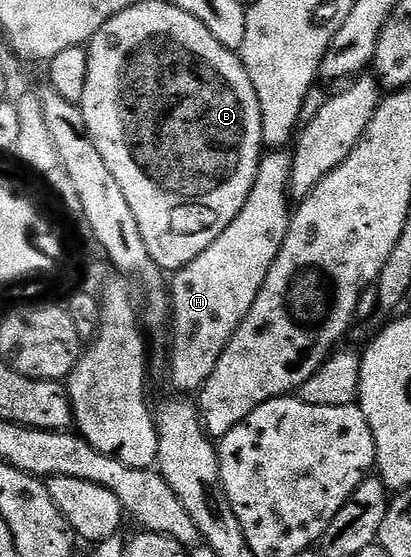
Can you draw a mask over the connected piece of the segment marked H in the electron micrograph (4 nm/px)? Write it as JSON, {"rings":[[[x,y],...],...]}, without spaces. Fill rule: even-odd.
{"rings":[[[269,149],[262,154],[255,185],[241,212],[215,237],[215,241],[195,261],[191,261],[171,279],[171,332],[173,348],[169,351],[169,379],[174,392],[200,392],[207,377],[219,365],[231,337],[243,317],[255,305],[279,249],[289,232],[291,218],[291,165],[293,156],[285,149]]]}

